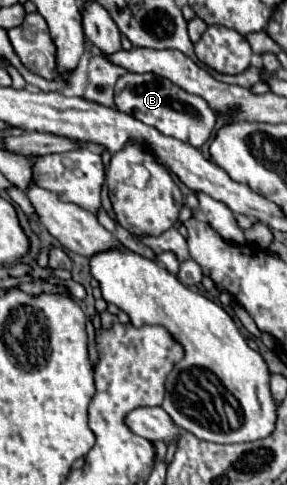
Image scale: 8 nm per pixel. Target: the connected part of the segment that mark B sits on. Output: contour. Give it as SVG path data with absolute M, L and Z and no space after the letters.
M126 73L116 81L116 93L114 101L118 111L128 113L142 123L156 127L160 133L168 137L176 137L192 147L202 147L212 131L214 131L214 111L208 107L208 103L202 97L196 97L178 85L172 85L172 81L164 77L156 77L154 73Z

